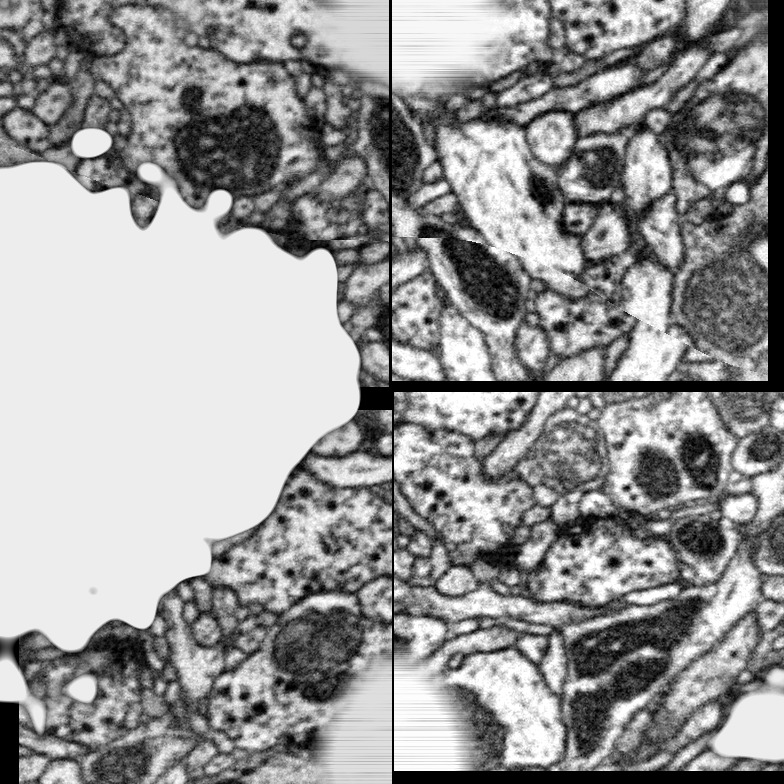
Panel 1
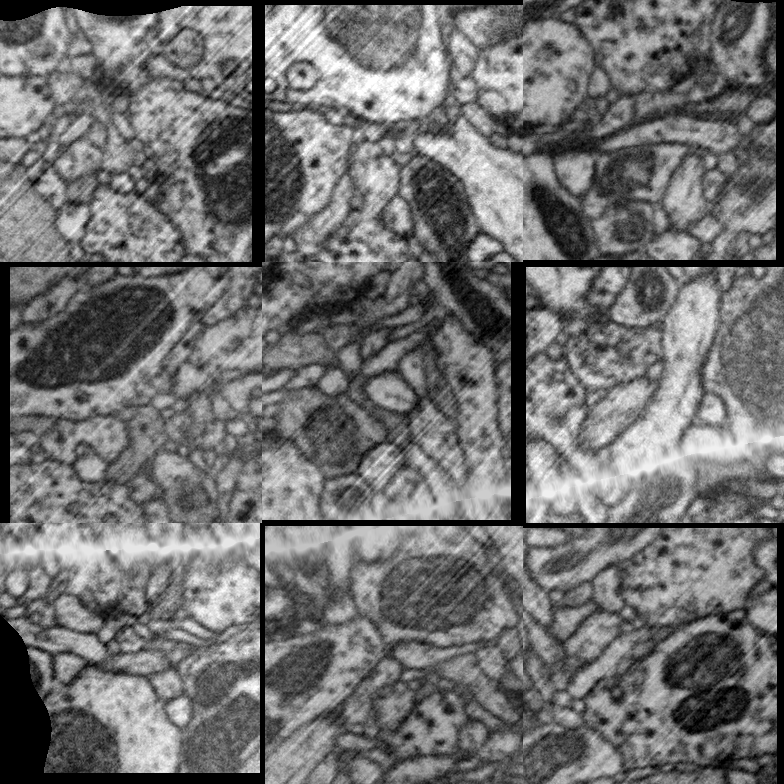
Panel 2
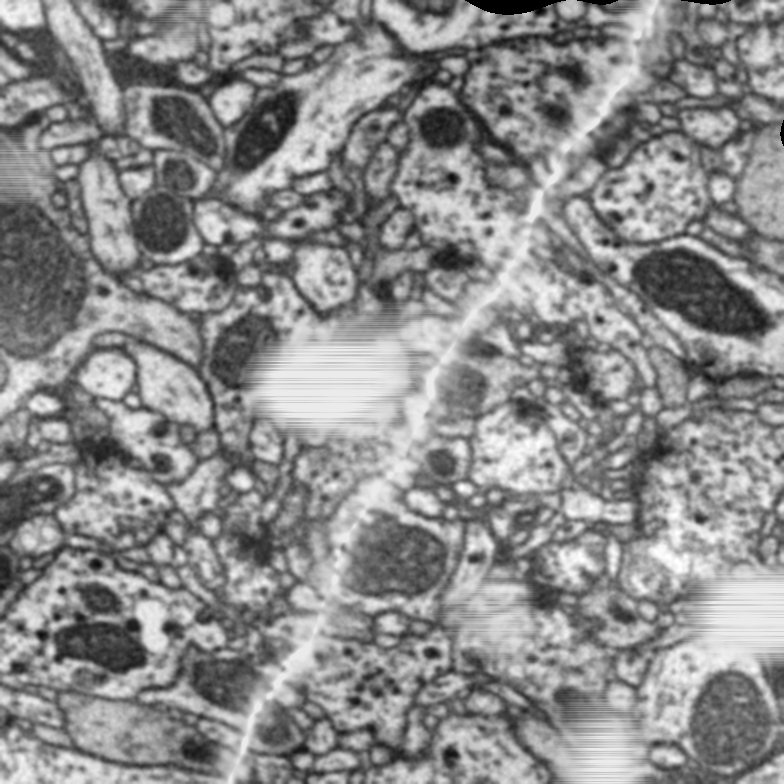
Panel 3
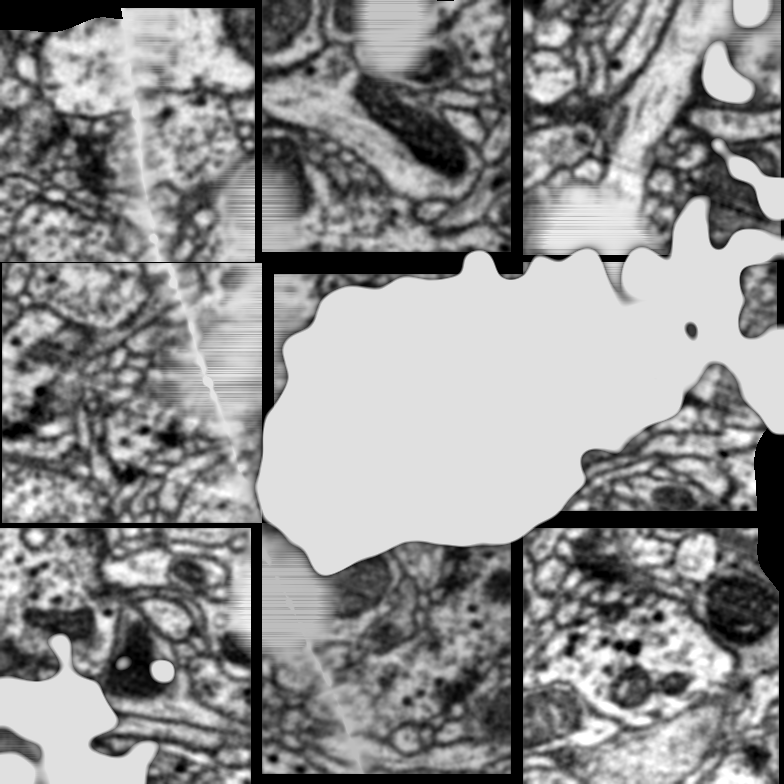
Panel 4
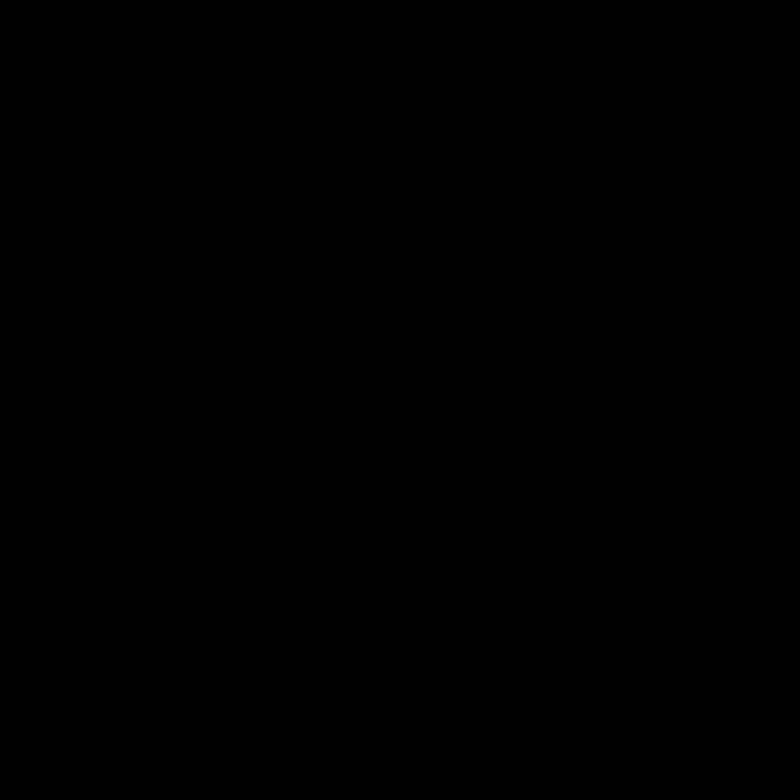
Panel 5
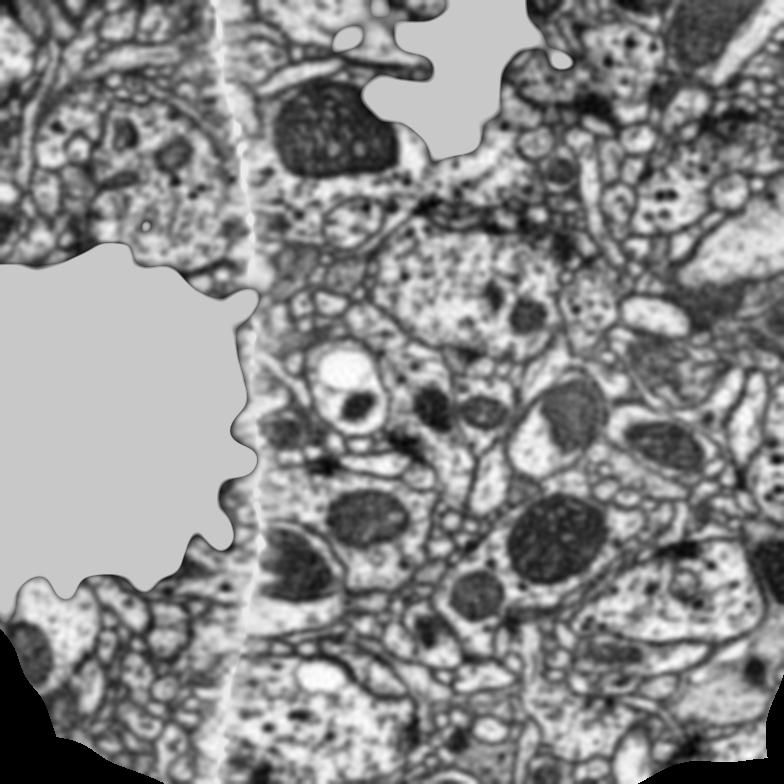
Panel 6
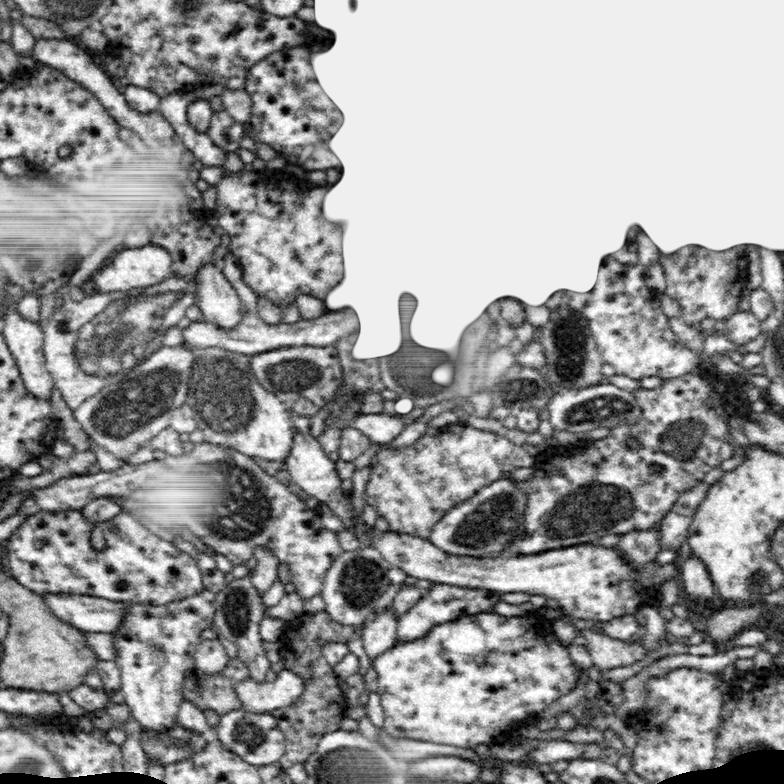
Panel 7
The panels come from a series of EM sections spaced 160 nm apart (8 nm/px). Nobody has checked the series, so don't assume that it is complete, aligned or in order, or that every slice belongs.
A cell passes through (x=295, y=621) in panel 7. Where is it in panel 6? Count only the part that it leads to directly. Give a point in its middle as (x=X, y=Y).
(x=493, y=764)

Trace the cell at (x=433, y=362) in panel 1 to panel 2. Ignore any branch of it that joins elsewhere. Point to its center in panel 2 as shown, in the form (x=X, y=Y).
(x=390, y=392)

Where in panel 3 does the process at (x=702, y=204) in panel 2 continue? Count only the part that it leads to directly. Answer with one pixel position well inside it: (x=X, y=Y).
(x=97, y=80)

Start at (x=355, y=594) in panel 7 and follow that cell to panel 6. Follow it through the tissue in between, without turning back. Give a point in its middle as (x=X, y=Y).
(x=436, y=646)

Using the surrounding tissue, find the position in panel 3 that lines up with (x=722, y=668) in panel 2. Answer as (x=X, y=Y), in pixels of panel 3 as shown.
(x=86, y=611)

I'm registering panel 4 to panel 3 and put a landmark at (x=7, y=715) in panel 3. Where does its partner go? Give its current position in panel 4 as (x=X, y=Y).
(x=741, y=754)

